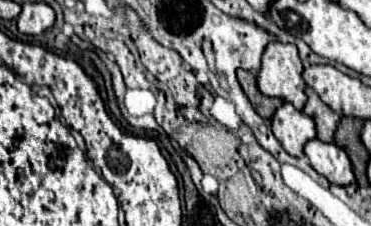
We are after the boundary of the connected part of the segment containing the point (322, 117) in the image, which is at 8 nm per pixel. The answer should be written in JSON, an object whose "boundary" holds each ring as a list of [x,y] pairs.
{"boundary":[[[310,87],[306,89],[306,95],[308,95],[308,101],[306,101],[302,111],[316,121],[318,139],[324,141],[324,143],[332,143],[334,131],[336,131],[336,127],[340,123],[340,115],[334,113],[326,103],[322,103],[322,99]]]}

